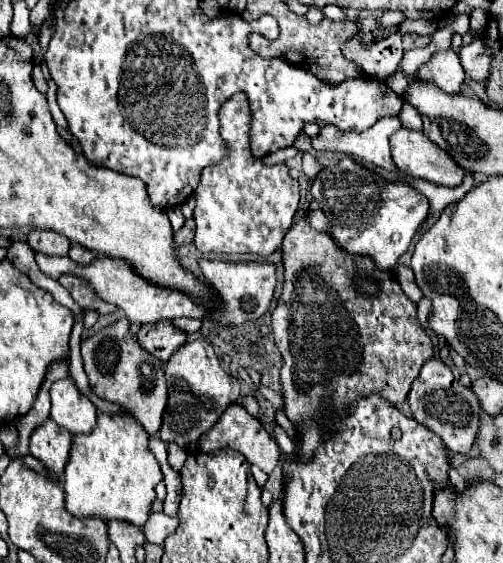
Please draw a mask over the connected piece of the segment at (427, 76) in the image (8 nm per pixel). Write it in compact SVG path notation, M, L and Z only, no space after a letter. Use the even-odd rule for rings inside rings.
M444 50L432 56L430 62L426 62L416 78L420 82L432 82L434 86L438 86L440 90L444 90L446 94L462 94L462 86L464 86L464 70L460 64L460 58L454 50Z

